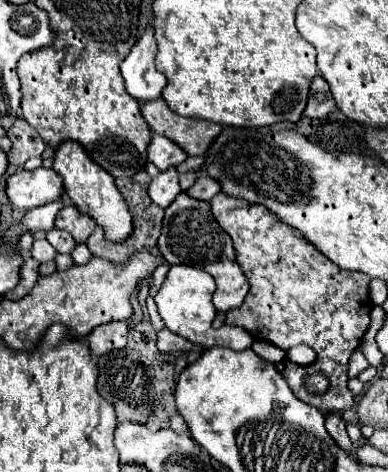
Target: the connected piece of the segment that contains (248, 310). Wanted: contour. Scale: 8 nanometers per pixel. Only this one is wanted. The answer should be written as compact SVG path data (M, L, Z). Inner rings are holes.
M217 193L211 199L211 213L217 223L233 239L237 263L249 279L249 293L241 307L227 311L227 325L239 325L247 329L255 339L273 343L281 349L305 343L317 353L317 361L309 367L287 365L283 377L293 387L293 393L319 407L323 413L345 411L355 405L353 393L347 389L349 359L361 345L361 339L369 327L369 277L359 271L343 271L333 261L327 261L323 253L311 249L299 233L269 223L269 215L263 205L251 205L247 201L235 201L225 193ZM313 373L323 373L329 381L325 393L311 393L305 387L305 379Z

